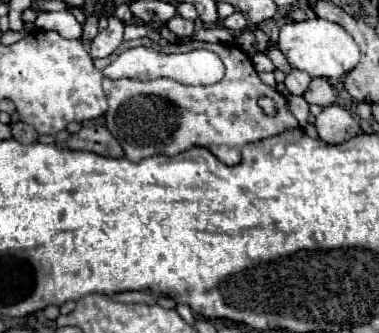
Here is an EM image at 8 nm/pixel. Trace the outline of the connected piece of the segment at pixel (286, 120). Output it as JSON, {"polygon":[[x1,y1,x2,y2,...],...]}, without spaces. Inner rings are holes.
{"polygon":[[141,37,133,41,123,41,109,57,95,59,95,67,103,69,111,61,115,61,115,57,125,49,141,47,141,45,153,47,161,53,209,49,217,53,225,63,225,77,219,83,209,87,189,87,171,79,153,79,147,83,141,83,135,79,119,79,119,81,103,79,103,91,109,103,109,109,105,113,105,125,123,147,127,159,137,163,157,153,177,155,193,145,201,145,201,147,207,147,225,165,237,165,241,161,241,147,245,143,267,139,283,133,285,129,297,127,297,119,287,111,285,97,273,87,267,87,265,83,261,83,257,71,251,65,251,59,243,51,239,51,241,47,237,45,225,45,225,43,213,45,203,41,191,41,191,43,171,43,163,47,149,37],[133,97,139,97,139,101,135,103],[259,97,273,99,277,105,277,113,267,115,257,103]]}

